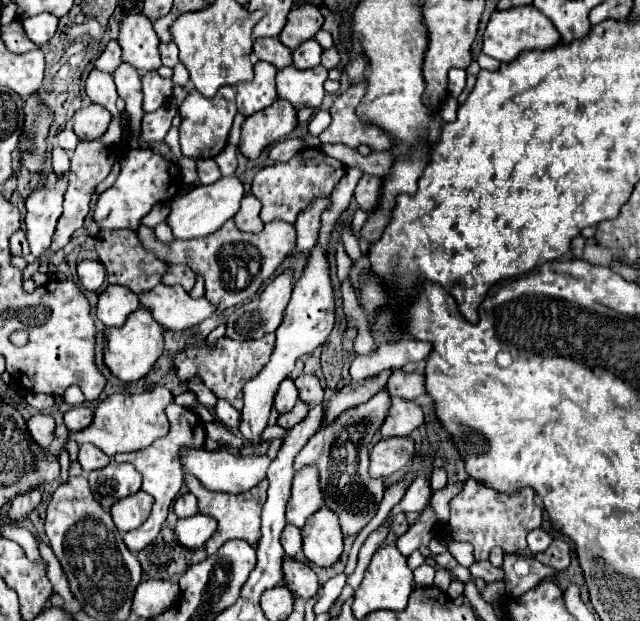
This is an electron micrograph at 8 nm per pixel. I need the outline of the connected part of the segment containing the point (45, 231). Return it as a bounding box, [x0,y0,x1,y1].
[26,174,68,256]

